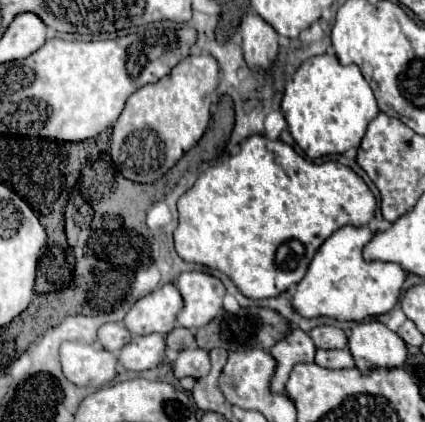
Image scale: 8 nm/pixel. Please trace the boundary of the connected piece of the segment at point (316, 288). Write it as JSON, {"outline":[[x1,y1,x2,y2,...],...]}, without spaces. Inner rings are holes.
{"outline":[[341,227,329,239,325,239,325,243,317,249,317,253,313,257,313,261,307,269,307,275,299,281,299,285,295,287,295,291,291,295,291,305,301,317,307,317,307,319,333,317,339,321,363,321,365,317,377,317,377,315,383,315,395,307,407,273,395,263,381,263,381,261,367,263,367,261,363,261,361,249,371,237,373,237,373,231,369,227,361,227,361,229]]}

